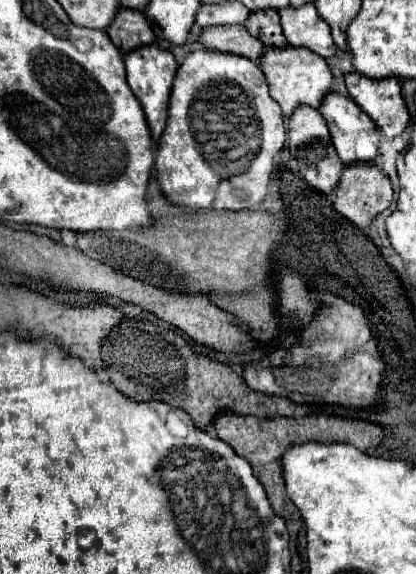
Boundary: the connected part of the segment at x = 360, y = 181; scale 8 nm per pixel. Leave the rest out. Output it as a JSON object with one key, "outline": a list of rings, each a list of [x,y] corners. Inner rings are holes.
{"outline":[[[353,166],[353,170],[345,168],[335,192],[337,192],[337,198],[335,198],[333,208],[361,230],[367,230],[371,226],[373,218],[379,212],[383,212],[385,208],[389,208],[391,198],[393,198],[391,182],[389,182],[387,174],[383,170],[379,170],[377,166]]]}

